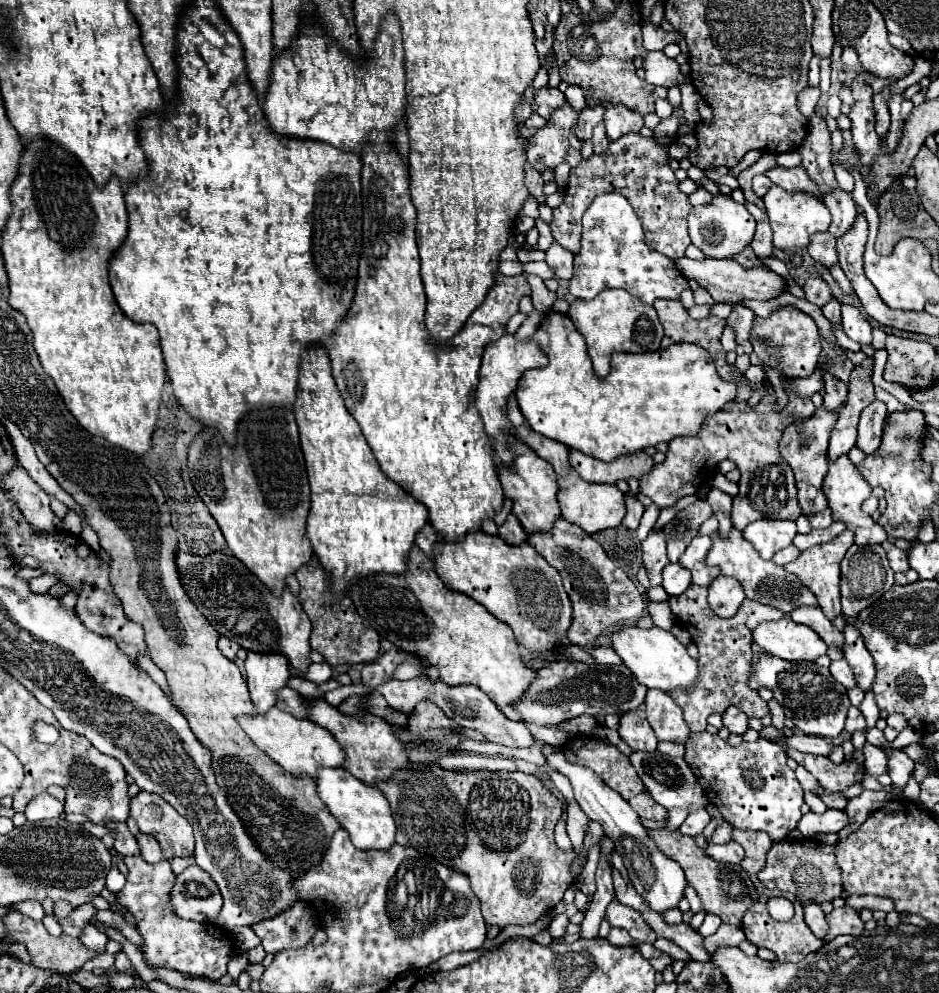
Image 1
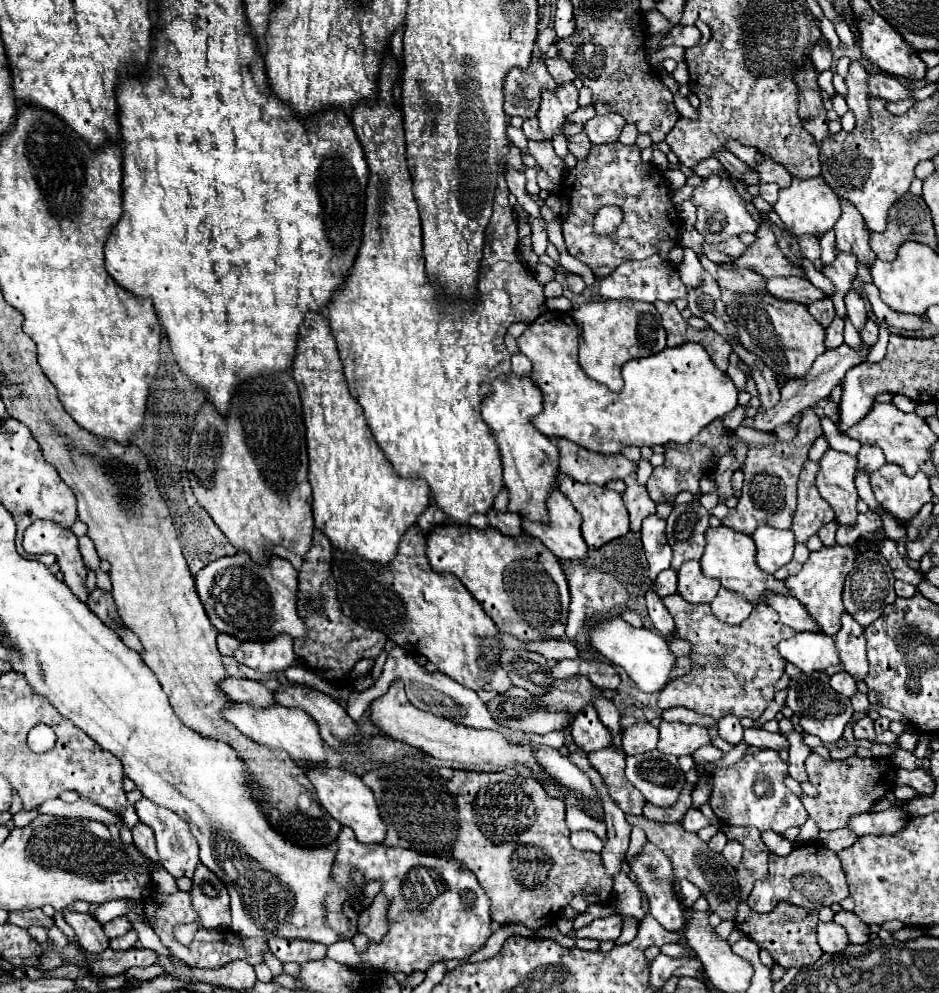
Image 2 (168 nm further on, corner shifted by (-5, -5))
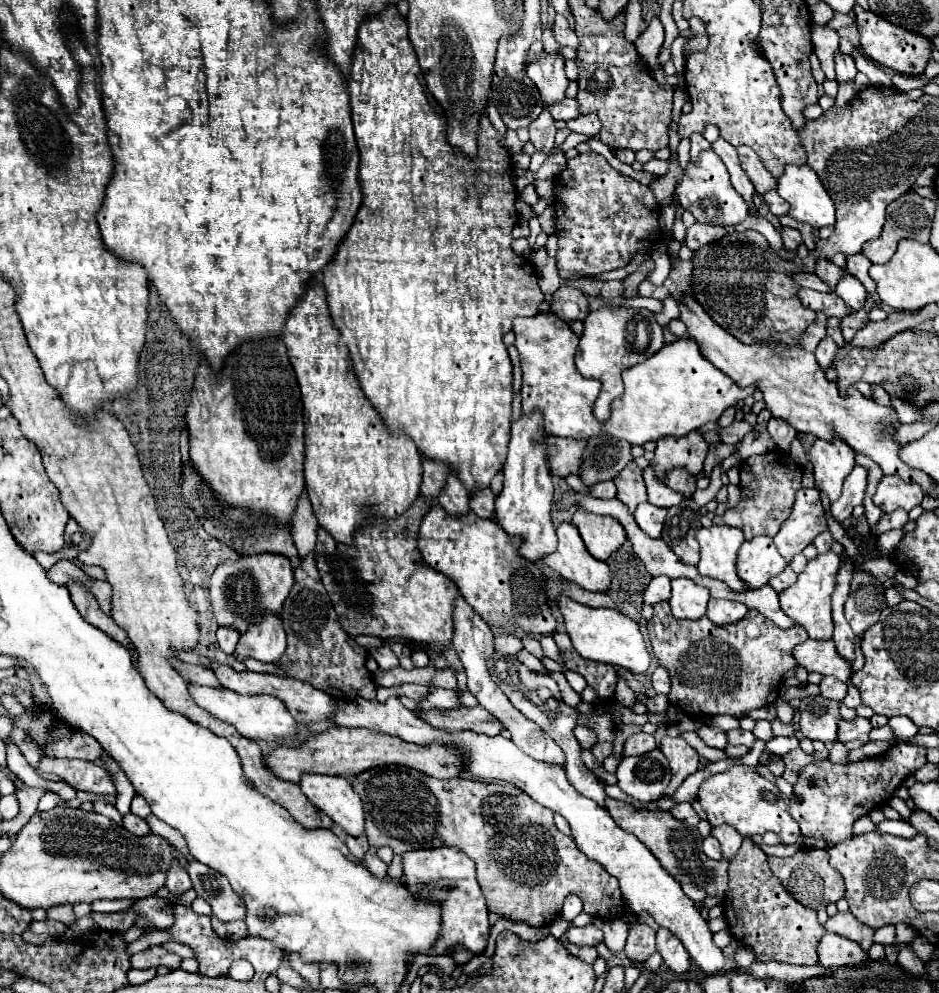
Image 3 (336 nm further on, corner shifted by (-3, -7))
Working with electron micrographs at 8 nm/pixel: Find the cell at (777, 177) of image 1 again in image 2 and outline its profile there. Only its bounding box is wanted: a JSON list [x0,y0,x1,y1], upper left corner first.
[757,158,793,188]

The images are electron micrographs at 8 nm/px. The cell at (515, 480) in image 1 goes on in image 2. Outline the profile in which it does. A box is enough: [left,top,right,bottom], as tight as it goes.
[523,490,587,560]

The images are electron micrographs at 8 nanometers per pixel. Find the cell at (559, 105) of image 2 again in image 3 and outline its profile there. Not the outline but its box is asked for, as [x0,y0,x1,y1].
[525,50,569,104]

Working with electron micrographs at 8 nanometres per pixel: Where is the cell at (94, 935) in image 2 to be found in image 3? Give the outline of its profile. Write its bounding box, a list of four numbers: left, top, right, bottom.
[47,906,75,926]

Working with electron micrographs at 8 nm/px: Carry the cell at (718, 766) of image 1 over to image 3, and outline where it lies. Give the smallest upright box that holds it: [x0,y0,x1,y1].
[697,766,801,846]

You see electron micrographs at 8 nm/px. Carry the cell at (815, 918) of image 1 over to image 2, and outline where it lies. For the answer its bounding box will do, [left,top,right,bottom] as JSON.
[817,922,849,954]

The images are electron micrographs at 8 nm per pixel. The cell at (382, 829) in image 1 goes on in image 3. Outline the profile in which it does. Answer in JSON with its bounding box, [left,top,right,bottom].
[299,774,365,836]

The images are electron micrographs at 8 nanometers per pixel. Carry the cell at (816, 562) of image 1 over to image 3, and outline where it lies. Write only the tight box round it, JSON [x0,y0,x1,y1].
[779,552,841,640]

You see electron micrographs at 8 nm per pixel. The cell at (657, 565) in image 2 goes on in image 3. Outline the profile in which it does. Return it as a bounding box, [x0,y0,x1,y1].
[635,502,667,538]

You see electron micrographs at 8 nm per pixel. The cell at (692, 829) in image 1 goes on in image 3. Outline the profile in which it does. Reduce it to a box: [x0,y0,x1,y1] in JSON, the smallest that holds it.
[669,802,699,826]

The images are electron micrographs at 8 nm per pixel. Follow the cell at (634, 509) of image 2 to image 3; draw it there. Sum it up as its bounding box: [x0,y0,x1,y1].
[615,462,647,514]

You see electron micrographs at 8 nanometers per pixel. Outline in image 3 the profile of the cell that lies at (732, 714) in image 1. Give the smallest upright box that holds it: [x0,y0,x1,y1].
[697,726,727,748]

